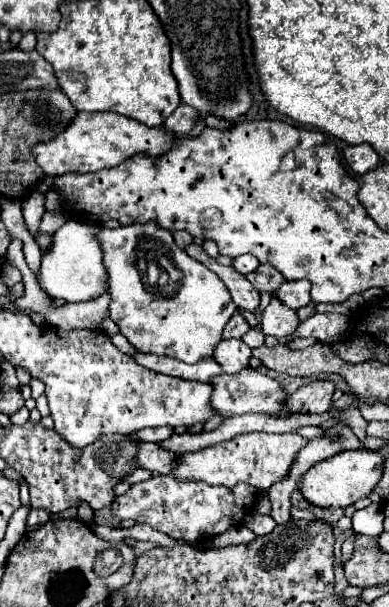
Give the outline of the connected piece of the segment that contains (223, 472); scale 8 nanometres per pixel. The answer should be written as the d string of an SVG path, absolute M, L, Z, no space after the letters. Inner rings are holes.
M245 433L245 435L233 437L231 441L205 447L195 453L183 453L179 467L171 471L171 475L179 479L199 479L209 485L225 485L225 487L233 487L243 481L243 483L253 485L259 491L265 491L273 483L289 475L289 469L299 449L303 449L307 443L309 441L297 433L285 433L285 435Z

